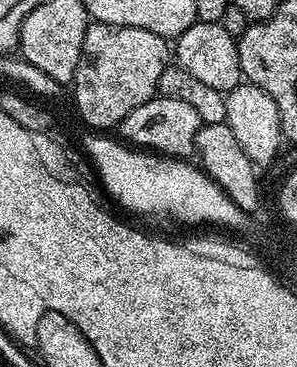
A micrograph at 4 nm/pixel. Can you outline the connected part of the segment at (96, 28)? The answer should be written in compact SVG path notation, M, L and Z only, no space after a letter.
M94 22L86 30L80 64L72 83L78 114L98 132L121 127L124 116L158 94L160 76L172 62L172 46L156 32Z

